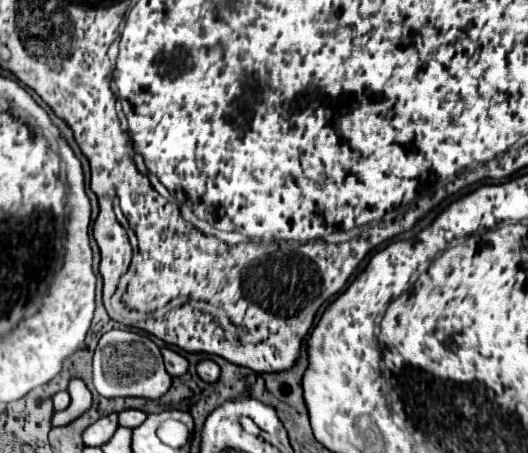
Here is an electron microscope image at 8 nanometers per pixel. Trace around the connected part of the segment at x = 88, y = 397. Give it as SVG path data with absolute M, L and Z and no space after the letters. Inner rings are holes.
M73 377L69 381L69 389L67 391L71 393L71 405L65 411L59 411L59 413L53 415L53 427L61 427L61 425L71 423L75 417L79 417L81 413L85 413L91 407L93 395L87 389L87 385L85 385L83 379Z

